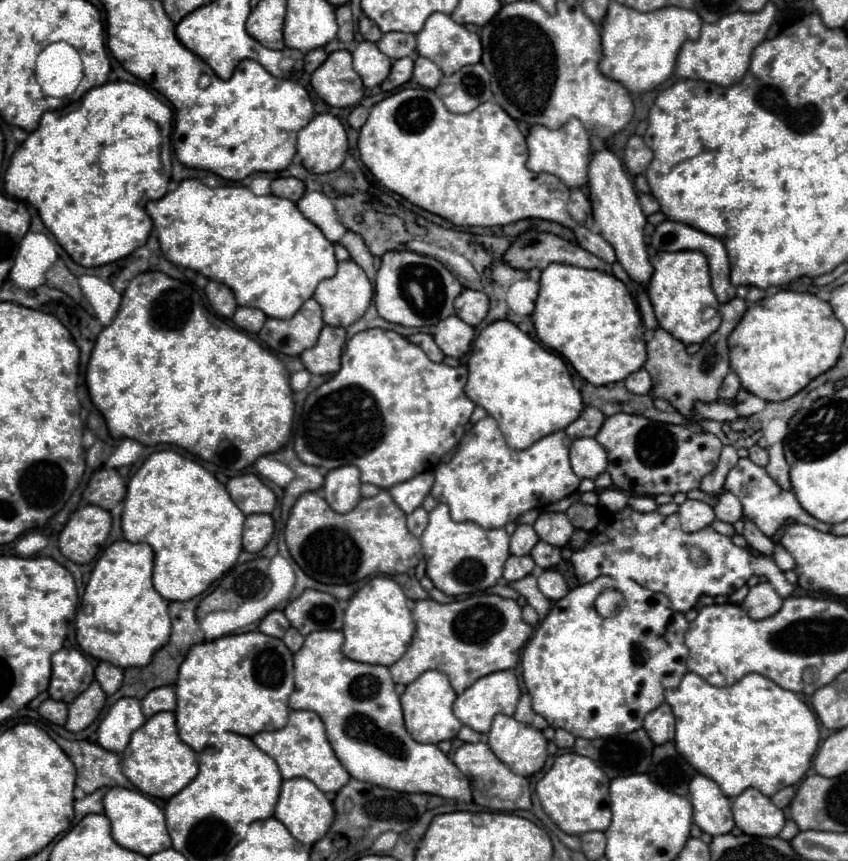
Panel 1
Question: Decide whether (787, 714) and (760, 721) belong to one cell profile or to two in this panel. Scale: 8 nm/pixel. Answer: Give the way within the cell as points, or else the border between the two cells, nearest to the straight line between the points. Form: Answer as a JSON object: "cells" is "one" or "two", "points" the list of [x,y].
{"cells":"one","points":[[772,714]]}

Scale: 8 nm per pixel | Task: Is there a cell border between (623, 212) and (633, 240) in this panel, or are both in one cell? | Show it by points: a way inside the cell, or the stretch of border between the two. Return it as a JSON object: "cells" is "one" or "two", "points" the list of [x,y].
{"cells":"one","points":[[619,216]]}

